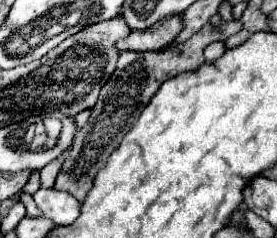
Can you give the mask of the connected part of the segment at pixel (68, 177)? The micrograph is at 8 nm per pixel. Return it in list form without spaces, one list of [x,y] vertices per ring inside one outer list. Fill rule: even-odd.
[[[240,20],[222,22],[219,27],[208,24],[184,44],[170,46],[160,52],[120,52],[116,70],[112,72],[112,78],[104,84],[104,90],[100,90],[100,98],[92,108],[90,120],[86,122],[84,128],[76,132],[70,154],[62,162],[62,168],[56,176],[54,188],[74,194],[74,198],[82,202],[82,198],[86,198],[88,190],[92,188],[96,172],[106,164],[108,156],[120,146],[128,130],[132,130],[132,126],[136,124],[136,118],[140,116],[144,106],[150,102],[152,94],[156,94],[160,84],[168,78],[176,78],[176,74],[198,70],[204,64],[204,48],[208,44],[216,40],[226,40],[242,28],[243,24]]]

